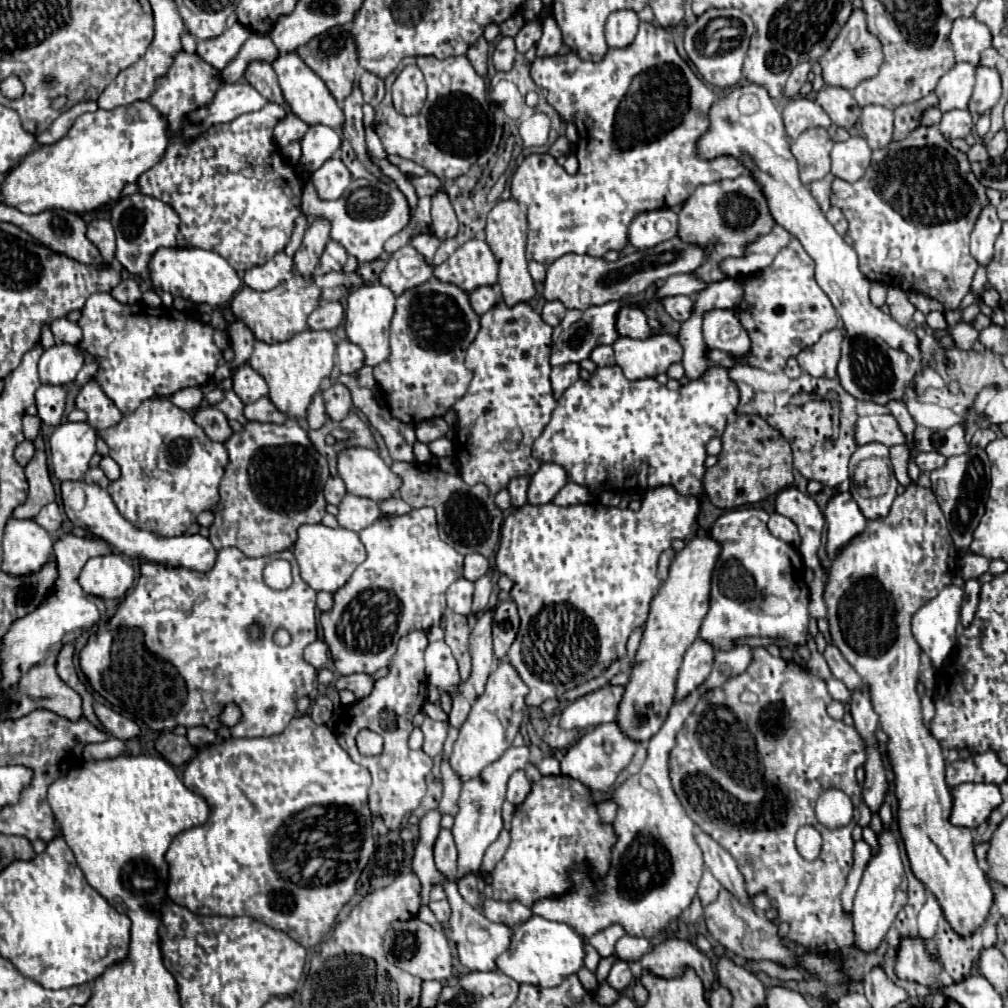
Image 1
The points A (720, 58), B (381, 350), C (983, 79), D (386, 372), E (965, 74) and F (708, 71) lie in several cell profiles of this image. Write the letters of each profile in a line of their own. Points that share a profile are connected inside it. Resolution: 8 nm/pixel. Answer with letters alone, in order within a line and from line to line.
A F
B
C
D
E

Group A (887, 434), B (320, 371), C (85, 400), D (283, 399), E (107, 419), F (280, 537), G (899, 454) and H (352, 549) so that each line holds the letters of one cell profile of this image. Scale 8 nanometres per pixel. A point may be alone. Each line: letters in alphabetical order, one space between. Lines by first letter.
A
B D
C E
F
G
H

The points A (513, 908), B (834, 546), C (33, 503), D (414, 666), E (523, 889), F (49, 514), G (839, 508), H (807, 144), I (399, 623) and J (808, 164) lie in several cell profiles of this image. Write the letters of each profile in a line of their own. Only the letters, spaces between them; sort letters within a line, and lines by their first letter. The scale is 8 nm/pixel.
A
B G
C
D
E
F
H J
I

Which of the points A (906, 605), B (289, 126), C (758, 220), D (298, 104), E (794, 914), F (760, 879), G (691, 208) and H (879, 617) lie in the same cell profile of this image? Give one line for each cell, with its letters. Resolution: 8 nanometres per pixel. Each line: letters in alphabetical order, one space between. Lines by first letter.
A H
B
C G
D
E F

